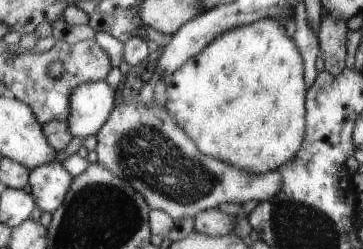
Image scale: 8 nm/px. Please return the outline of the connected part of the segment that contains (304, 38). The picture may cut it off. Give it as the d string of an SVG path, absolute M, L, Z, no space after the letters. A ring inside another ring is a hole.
M301 16L301 21L294 25L294 32L291 34L303 55L306 65L306 81L310 87L315 83L319 73L316 69L316 58L320 56L320 43L316 32L308 24L308 16Z

